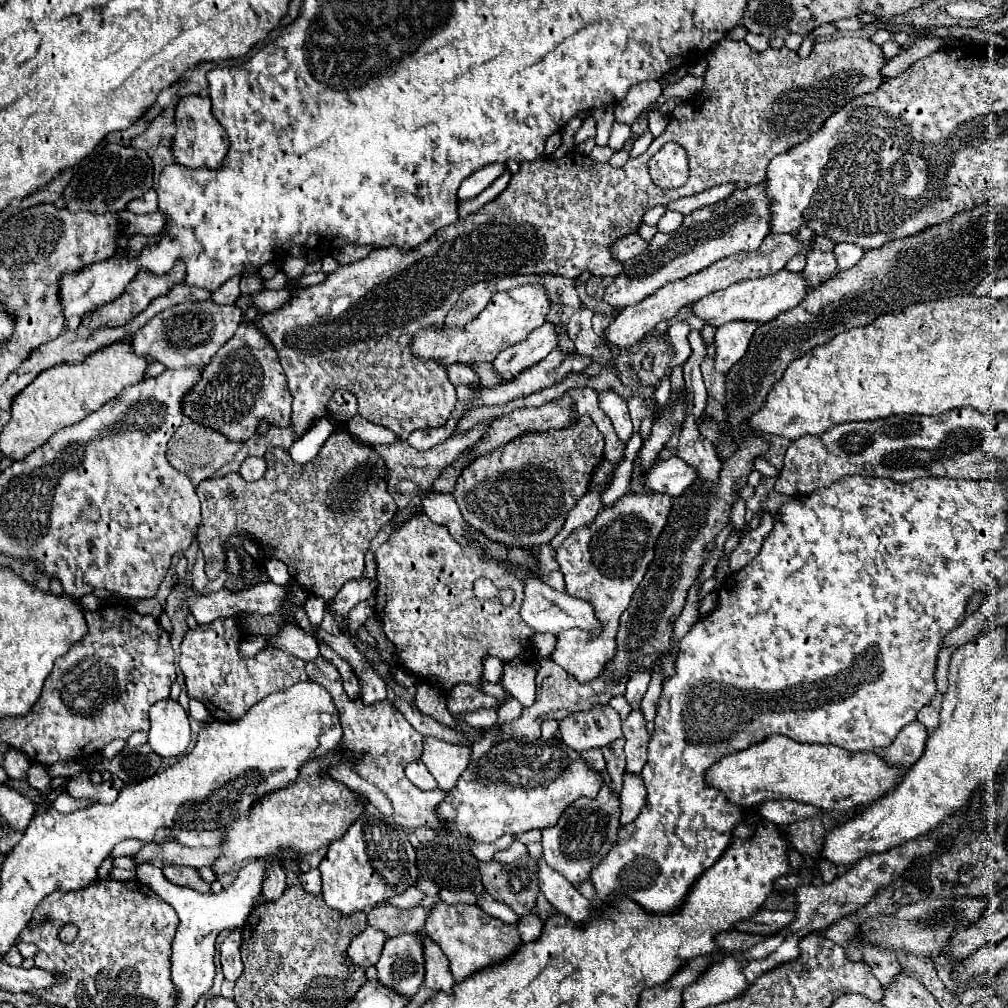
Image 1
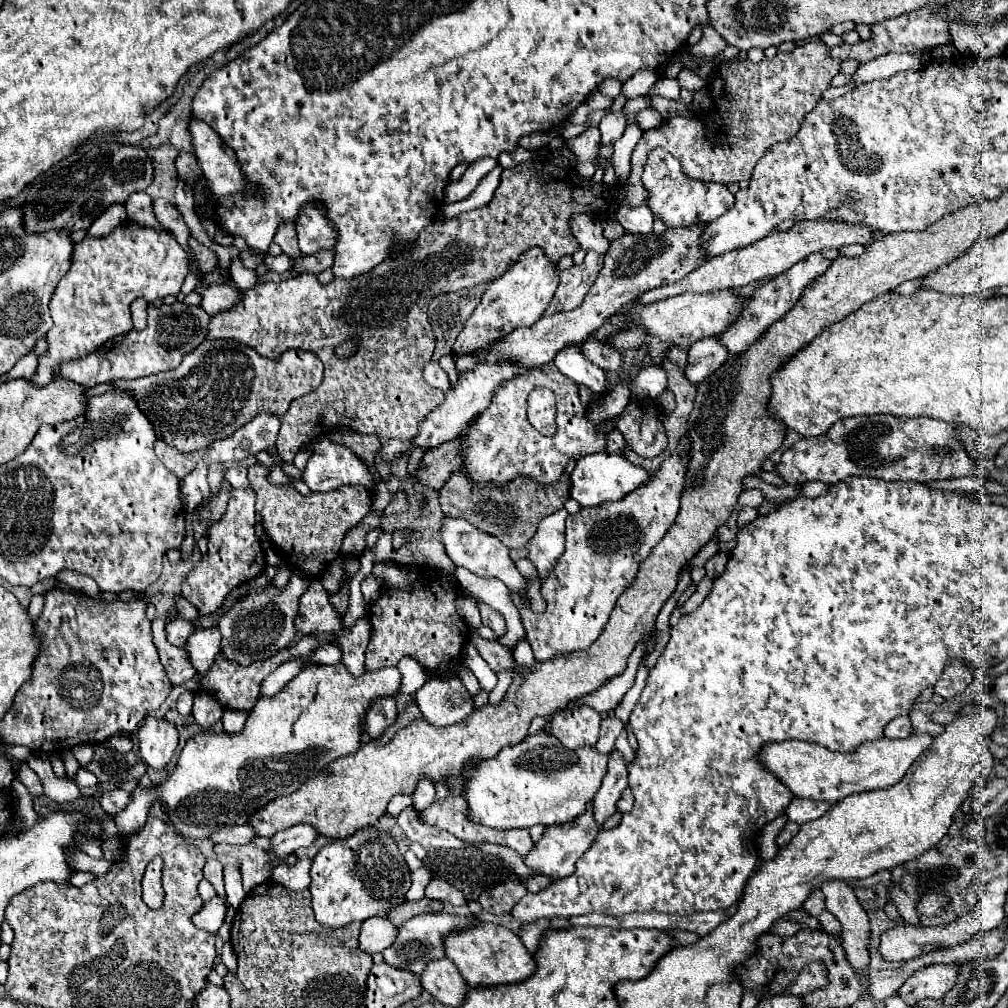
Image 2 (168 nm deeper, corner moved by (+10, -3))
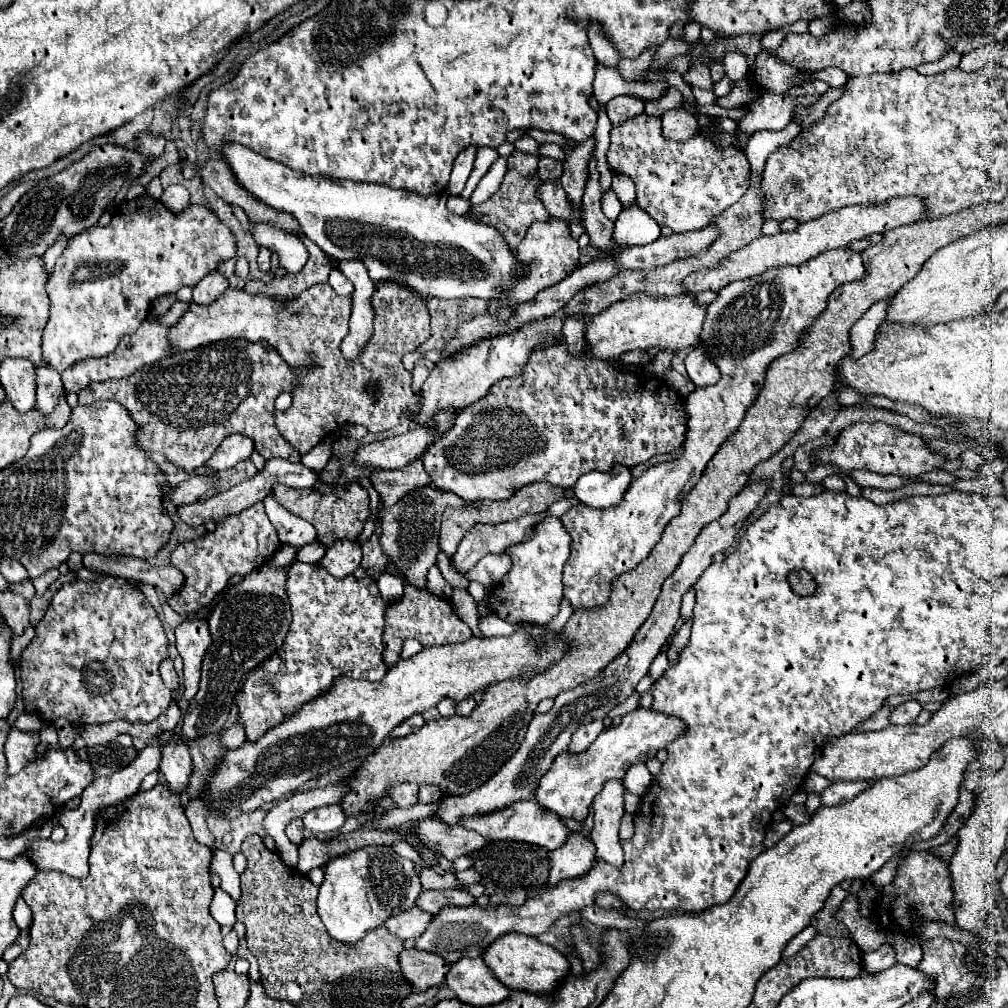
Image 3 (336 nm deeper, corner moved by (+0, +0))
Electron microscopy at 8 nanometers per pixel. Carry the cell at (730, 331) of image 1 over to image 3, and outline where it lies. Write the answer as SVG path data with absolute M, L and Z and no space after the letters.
M699 346L695 350L691 350L685 358L685 366L687 366L687 374L689 378L693 380L693 384L697 388L703 388L703 386L711 386L711 384L717 384L719 382L719 368L707 358L705 350Z

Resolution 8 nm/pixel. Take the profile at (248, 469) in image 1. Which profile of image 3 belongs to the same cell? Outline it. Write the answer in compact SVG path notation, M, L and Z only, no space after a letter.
M247 508L241 514L233 514L223 519L223 522L216 523L213 532L205 532L203 536L195 536L193 542L181 542L171 552L171 564L181 570L183 574L183 586L179 592L167 598L167 604L179 612L189 614L197 612L199 608L207 606L221 590L227 588L227 582L235 574L249 574L257 568L261 568L267 558L275 552L275 548L281 546L277 530L269 522L265 508Z

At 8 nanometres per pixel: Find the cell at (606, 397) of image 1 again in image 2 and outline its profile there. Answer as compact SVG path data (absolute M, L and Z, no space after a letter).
M565 347L557 353L553 361L563 375L573 379L579 385L587 385L595 395L605 395L609 391L605 373L601 367L589 363L577 347Z

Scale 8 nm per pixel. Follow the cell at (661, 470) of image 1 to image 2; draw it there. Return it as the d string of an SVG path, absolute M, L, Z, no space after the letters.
M593 453L585 455L577 461L573 473L571 473L571 497L581 505L581 507L595 507L605 501L619 501L623 495L643 487L649 483L653 475L639 467L629 463L623 455L607 455L607 453Z

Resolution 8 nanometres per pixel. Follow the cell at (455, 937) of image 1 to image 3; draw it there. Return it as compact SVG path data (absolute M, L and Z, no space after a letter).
M507 934L495 940L483 954L483 960L493 970L493 974L511 990L523 990L531 994L553 994L563 978L569 976L569 960L557 948L529 938L525 934Z

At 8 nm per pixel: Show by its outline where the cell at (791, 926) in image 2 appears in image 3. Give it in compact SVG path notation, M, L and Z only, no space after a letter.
M855 879L852 881L852 893L845 898L841 910L837 912L839 920L847 926L847 930L851 932L853 940L859 944L859 948L863 952L869 952L869 950L875 950L879 946L883 946L883 940L885 940L885 932L871 924L869 920L861 918L857 914L857 908L859 908L859 900L857 899L857 893L862 887L862 880Z

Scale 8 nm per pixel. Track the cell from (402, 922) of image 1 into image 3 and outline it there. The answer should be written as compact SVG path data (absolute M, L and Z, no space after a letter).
M423 890L417 906L425 912L437 914L445 906L471 906L475 904L475 898L467 890Z

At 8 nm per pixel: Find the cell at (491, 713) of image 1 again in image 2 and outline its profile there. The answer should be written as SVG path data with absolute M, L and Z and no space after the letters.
M519 641L519 643L515 645L515 649L513 649L513 657L515 657L515 663L517 663L519 669L523 669L523 667L531 667L531 665L535 663L533 653L531 653L531 647L529 647L527 641Z

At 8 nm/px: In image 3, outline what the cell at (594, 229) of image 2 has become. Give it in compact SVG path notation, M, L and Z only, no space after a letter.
M551 180L549 182L541 182L539 198L543 200L543 206L547 208L549 214L565 218L565 220L571 218L571 204L569 204L567 194L561 188L559 182L551 182Z

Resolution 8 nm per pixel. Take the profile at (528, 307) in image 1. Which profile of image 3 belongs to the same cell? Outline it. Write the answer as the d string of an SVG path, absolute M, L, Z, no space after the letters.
M551 216L551 220L545 220L545 222L535 220L535 224L531 224L531 228L527 230L523 242L517 248L517 256L519 256L521 262L527 264L527 278L521 280L515 286L515 290L511 292L509 298L489 302L489 312L497 314L497 318L501 322L509 320L509 316L511 316L509 308L513 304L531 300L539 290L561 282L579 264L579 246L577 246L577 240L571 234L571 228L569 228L567 220L557 220L557 216Z

